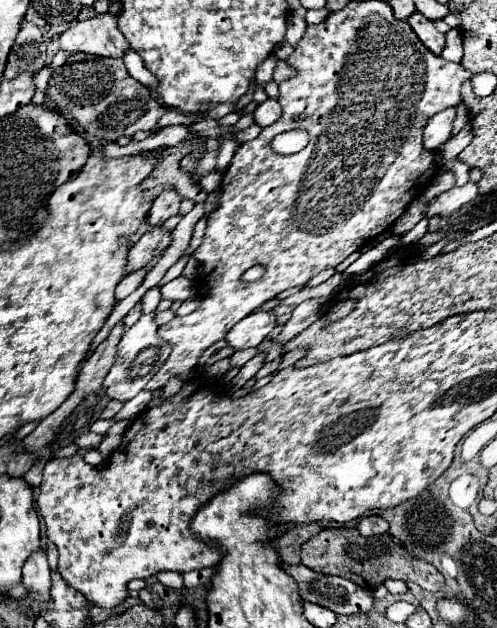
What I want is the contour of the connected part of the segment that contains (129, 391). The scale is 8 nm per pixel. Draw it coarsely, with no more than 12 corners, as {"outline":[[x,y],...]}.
{"outline":[[154,312],[120,340],[106,394],[132,400],[162,368],[170,344]]}

